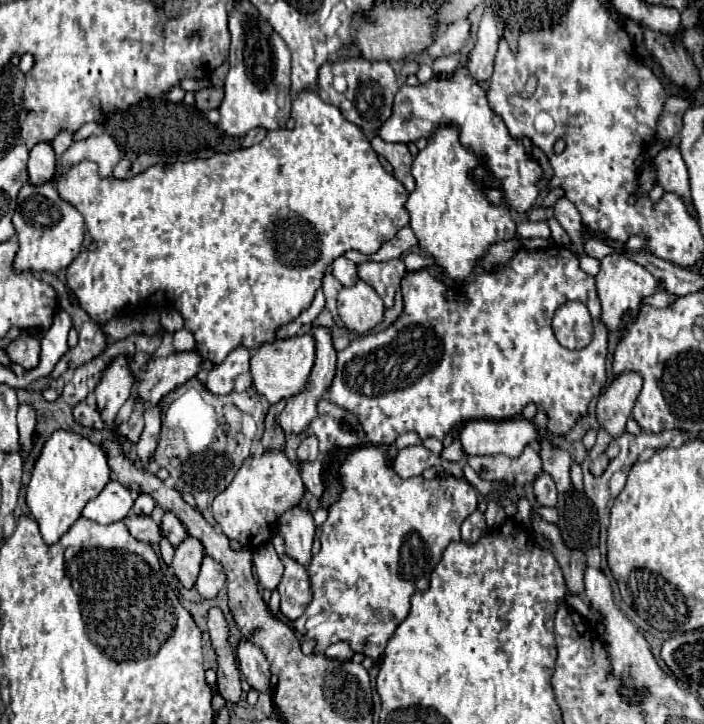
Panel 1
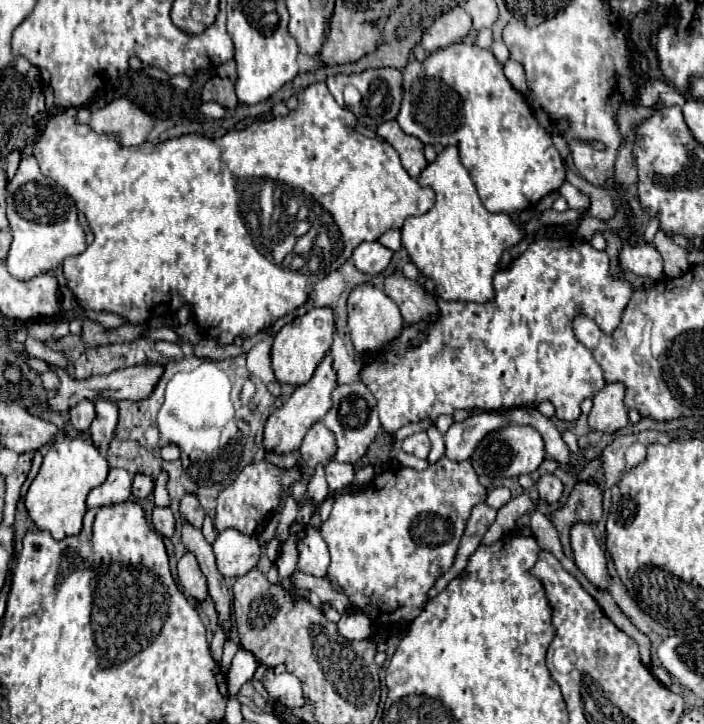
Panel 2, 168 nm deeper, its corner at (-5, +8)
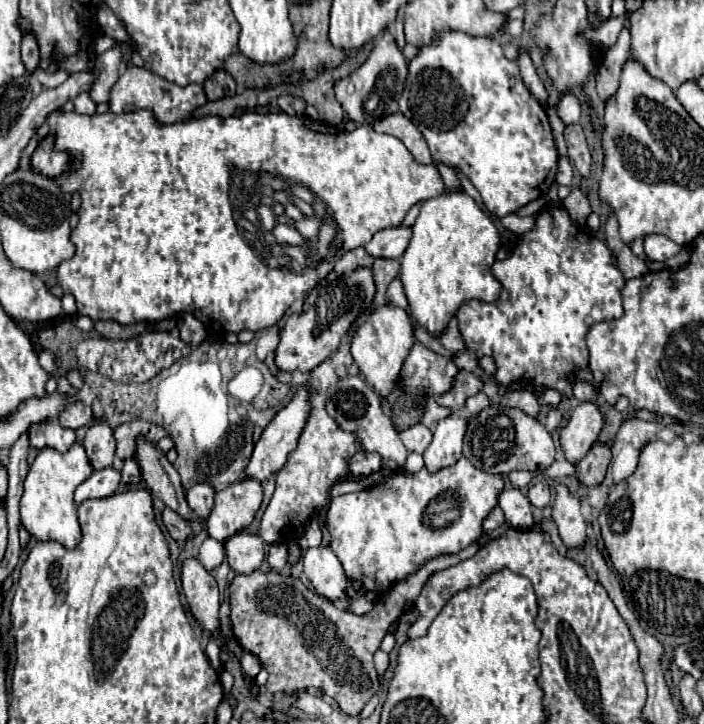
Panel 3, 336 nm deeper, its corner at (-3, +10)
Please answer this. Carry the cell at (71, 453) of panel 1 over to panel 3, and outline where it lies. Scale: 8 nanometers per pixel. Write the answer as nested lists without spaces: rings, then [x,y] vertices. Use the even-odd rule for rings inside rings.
[[[80,441],[74,443],[66,453],[58,453],[56,449],[44,447],[26,475],[24,495],[20,499],[22,525],[28,529],[28,533],[40,541],[56,541],[66,549],[74,549],[82,537],[74,505],[74,491],[92,473],[94,469]]]

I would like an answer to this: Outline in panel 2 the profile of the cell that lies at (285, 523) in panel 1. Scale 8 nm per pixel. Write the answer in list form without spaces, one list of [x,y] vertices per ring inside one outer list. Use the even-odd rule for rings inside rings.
[[[312,527],[306,529],[306,537],[298,543],[298,551],[300,551],[300,559],[298,559],[300,571],[304,571],[306,575],[314,575],[314,577],[328,575],[328,567],[330,567],[328,547],[316,529]]]

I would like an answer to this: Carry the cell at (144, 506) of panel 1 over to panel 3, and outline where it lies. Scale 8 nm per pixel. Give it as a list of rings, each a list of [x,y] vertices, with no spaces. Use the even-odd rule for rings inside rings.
[[[126,459],[122,467],[122,483],[128,487],[136,487],[142,481],[142,473],[138,469],[138,463],[134,459]]]

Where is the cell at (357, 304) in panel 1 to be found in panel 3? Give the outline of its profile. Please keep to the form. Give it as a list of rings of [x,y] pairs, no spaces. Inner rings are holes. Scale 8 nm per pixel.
[[[384,303],[380,307],[376,307],[362,325],[358,325],[358,329],[352,337],[352,357],[358,365],[358,369],[362,371],[362,375],[366,377],[366,381],[370,381],[374,385],[376,393],[386,395],[400,387],[398,375],[400,375],[402,363],[404,363],[406,355],[410,353],[412,345],[414,345],[414,335],[412,335],[410,315],[400,307]]]

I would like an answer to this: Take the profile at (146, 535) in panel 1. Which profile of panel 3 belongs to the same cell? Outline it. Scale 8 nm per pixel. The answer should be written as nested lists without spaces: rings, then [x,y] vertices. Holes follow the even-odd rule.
[[[164,509],[162,511],[162,523],[168,529],[170,537],[176,539],[176,541],[190,539],[200,529],[200,523],[188,523],[188,521],[184,521],[180,515],[176,515],[170,509]]]

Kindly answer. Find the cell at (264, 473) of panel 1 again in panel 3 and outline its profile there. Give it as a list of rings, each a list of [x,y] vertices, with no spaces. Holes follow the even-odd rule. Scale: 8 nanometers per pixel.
[[[242,479],[214,497],[214,509],[206,519],[210,537],[226,541],[238,531],[246,529],[262,505],[262,483],[256,479]]]

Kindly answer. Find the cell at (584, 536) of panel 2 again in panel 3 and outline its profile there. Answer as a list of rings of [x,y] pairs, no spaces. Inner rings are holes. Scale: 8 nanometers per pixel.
[[[558,485],[554,489],[552,519],[558,525],[560,537],[568,549],[578,549],[578,545],[586,545],[588,525],[580,513],[580,501],[572,497],[564,485]]]

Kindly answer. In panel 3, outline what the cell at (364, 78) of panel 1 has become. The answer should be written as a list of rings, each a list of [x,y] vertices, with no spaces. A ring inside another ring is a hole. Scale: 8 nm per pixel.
[[[386,29],[380,39],[374,41],[374,49],[368,55],[368,59],[348,77],[348,83],[354,85],[352,93],[346,93],[346,81],[336,83],[336,99],[342,105],[342,109],[348,113],[348,117],[358,125],[374,125],[376,121],[392,115],[398,111],[398,97],[402,95],[404,81],[408,75],[406,59],[398,51],[394,37]]]

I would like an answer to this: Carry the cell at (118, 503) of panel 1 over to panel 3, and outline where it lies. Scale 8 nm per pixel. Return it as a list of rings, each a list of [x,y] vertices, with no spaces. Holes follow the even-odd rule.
[[[114,467],[94,471],[82,485],[78,485],[74,493],[74,503],[80,505],[86,499],[102,499],[102,497],[114,495],[120,485],[120,479],[122,475]]]

